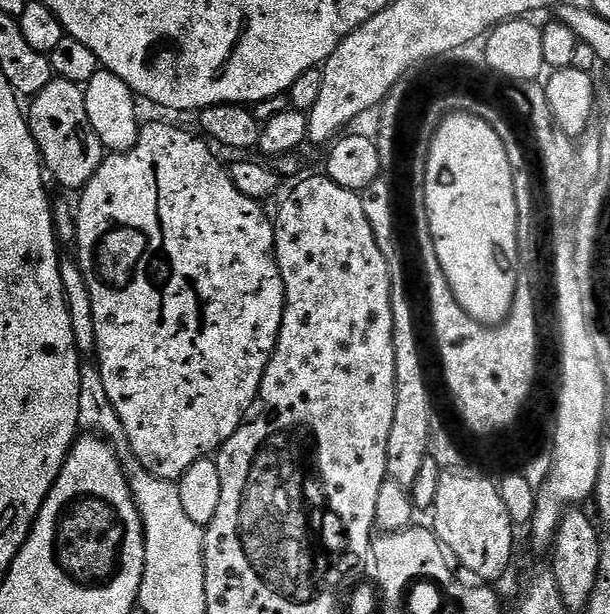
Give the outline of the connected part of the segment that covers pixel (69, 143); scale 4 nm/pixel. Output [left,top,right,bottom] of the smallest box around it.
[27,77,107,191]

